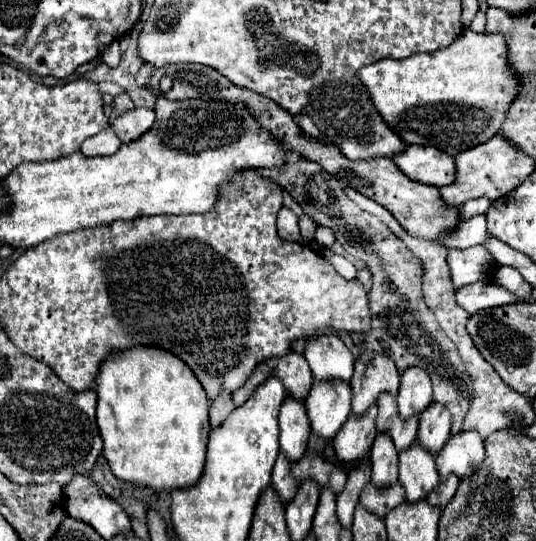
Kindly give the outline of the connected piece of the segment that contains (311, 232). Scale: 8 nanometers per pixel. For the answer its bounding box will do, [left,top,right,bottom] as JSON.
[299,216,317,240]

